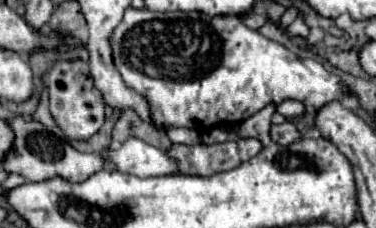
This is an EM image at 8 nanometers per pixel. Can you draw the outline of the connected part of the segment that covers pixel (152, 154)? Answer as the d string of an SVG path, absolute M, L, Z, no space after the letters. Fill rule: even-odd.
M131 137L117 151L103 151L111 165L121 173L131 173L137 177L161 177L179 173L177 161L171 159L165 151Z

